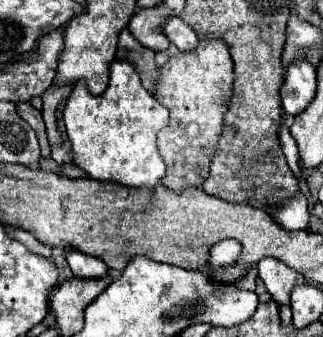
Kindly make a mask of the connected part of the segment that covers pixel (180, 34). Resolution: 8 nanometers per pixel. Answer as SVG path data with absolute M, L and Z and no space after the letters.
M170 16L164 24L162 24L162 32L166 34L166 38L170 40L170 44L174 44L178 50L192 50L198 42L196 32L180 18Z

